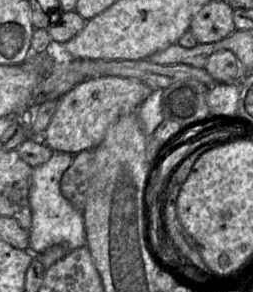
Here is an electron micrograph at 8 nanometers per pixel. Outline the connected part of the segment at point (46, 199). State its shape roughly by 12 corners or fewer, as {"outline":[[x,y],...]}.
{"outline":[[54,152],[34,167],[29,250],[86,246],[79,212],[61,193],[73,162]]}

